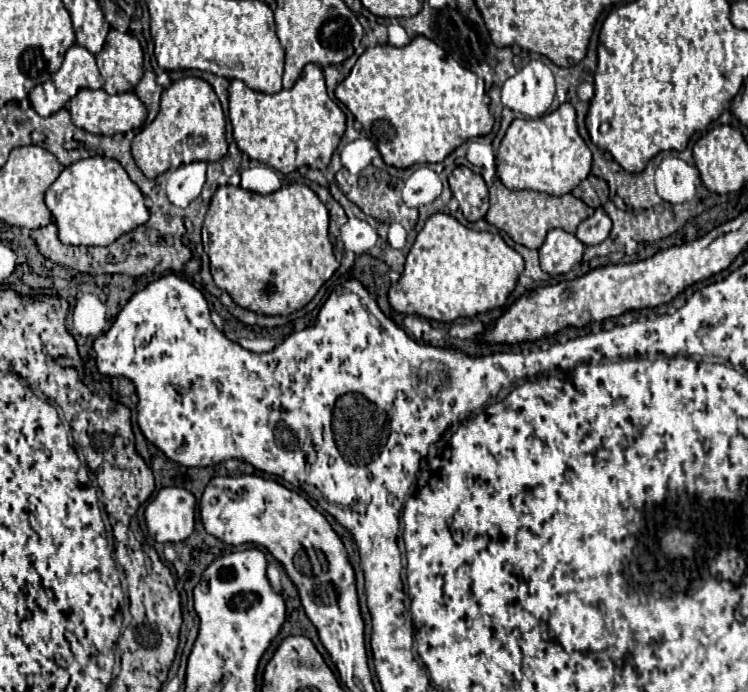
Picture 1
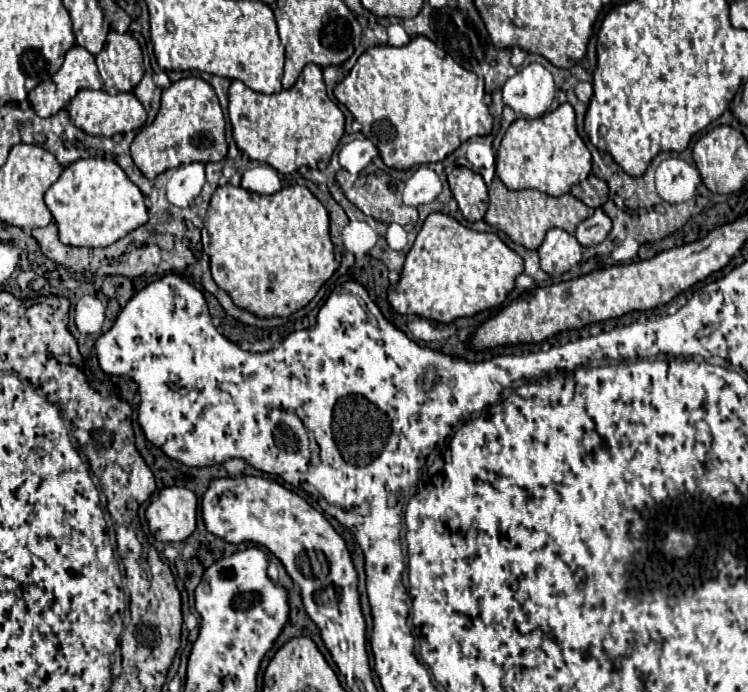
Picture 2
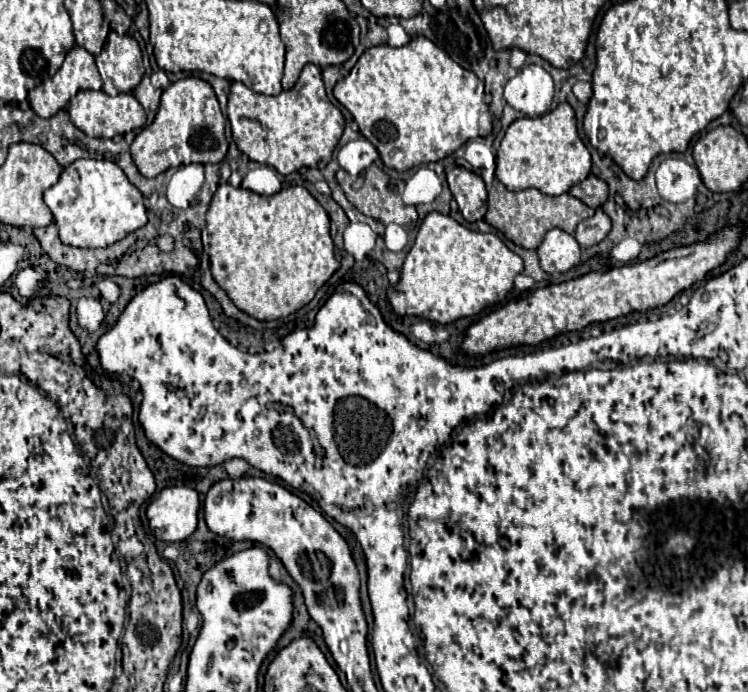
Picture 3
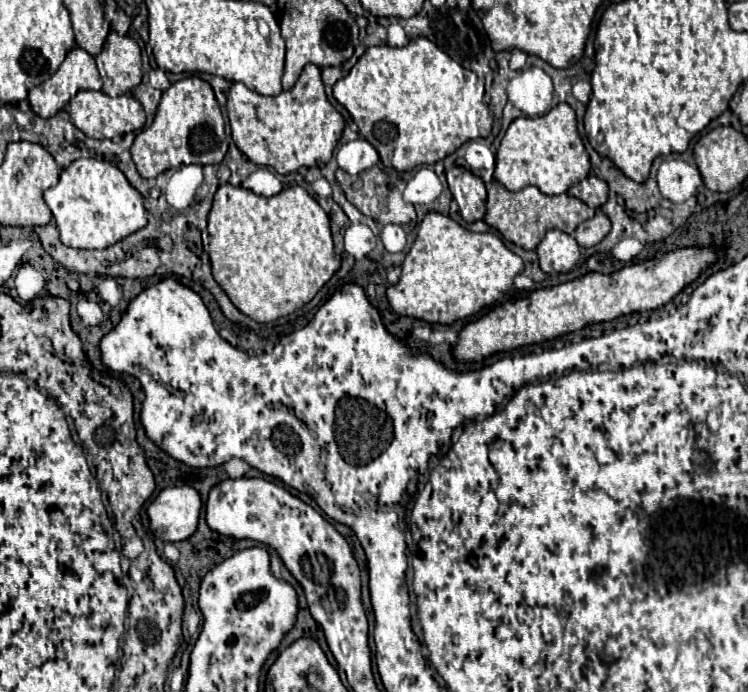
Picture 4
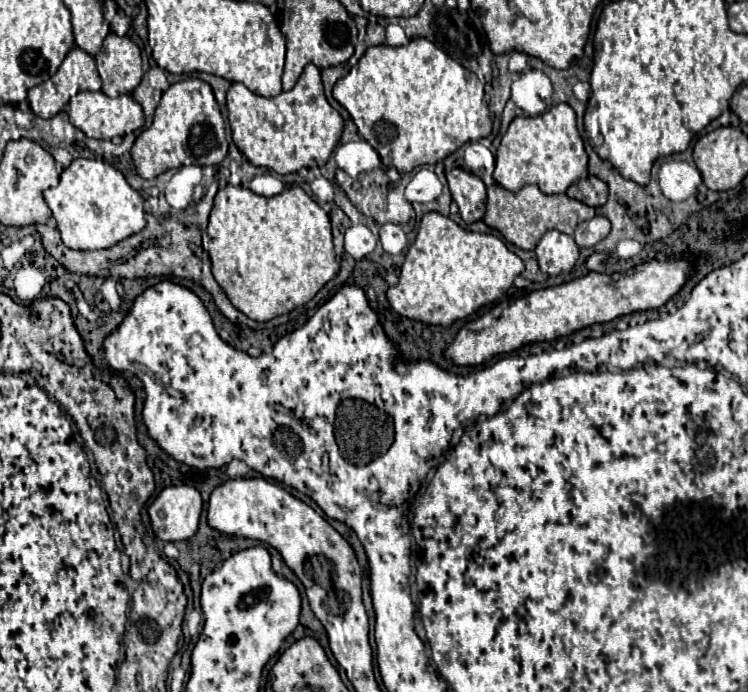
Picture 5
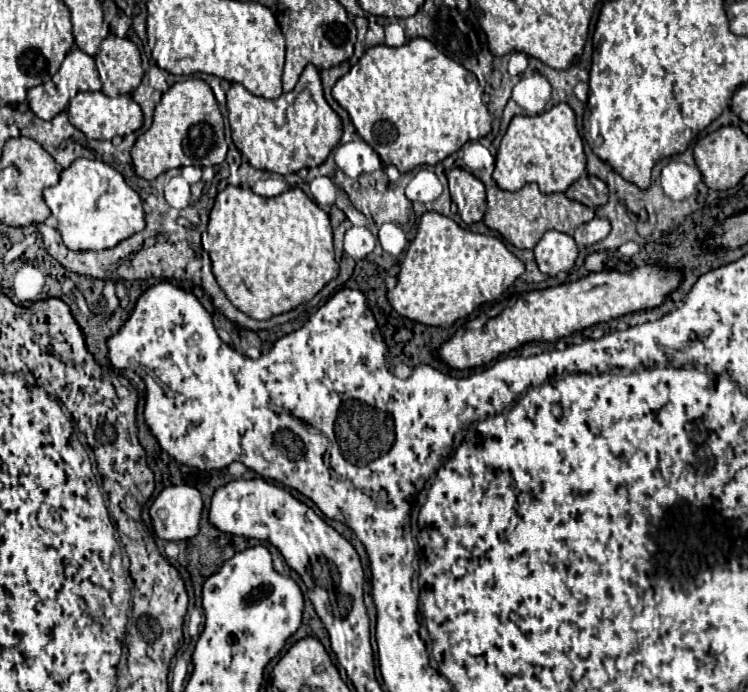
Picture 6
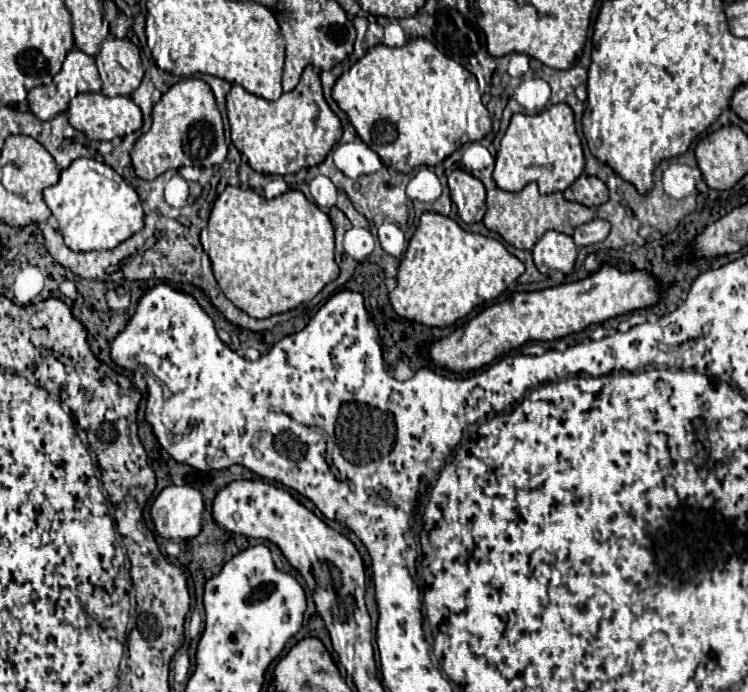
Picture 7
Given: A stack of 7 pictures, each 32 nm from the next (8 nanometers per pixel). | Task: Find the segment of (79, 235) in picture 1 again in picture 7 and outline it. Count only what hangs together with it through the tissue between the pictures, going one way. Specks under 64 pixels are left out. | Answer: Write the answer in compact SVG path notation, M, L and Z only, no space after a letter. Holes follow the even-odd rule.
M78 158L62 170L58 184L44 190L44 202L58 220L58 230L66 246L74 252L112 250L144 226L142 202L136 190L108 164L90 158Z

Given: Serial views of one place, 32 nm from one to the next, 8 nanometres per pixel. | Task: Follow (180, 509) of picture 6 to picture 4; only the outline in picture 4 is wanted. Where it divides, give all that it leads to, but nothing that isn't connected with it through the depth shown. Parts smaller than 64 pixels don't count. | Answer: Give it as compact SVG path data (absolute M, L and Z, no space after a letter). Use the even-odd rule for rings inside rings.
M192 486L164 488L148 506L150 528L164 542L180 542L196 532L202 500Z

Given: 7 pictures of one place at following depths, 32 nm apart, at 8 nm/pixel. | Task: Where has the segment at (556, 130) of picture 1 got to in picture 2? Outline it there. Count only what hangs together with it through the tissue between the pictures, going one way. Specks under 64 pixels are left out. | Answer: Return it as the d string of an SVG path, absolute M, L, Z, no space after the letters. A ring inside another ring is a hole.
M568 102L540 118L514 120L496 152L496 174L508 190L534 188L550 196L562 196L580 184L590 174L590 168L590 150L578 136L574 108Z

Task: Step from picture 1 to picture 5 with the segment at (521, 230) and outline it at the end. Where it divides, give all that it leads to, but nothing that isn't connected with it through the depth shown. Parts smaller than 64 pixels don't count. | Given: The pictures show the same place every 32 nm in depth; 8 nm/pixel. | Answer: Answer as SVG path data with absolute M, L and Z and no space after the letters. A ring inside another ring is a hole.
M498 184L488 188L488 204L486 204L486 216L484 222L498 230L510 244L524 248L524 250L534 250L536 244L540 242L540 238L544 236L544 232L548 230L560 230L564 234L574 234L576 226L590 220L596 212L578 202L568 198L566 194L542 194L538 190L538 186L524 186L518 192L508 192L504 188L500 188Z

